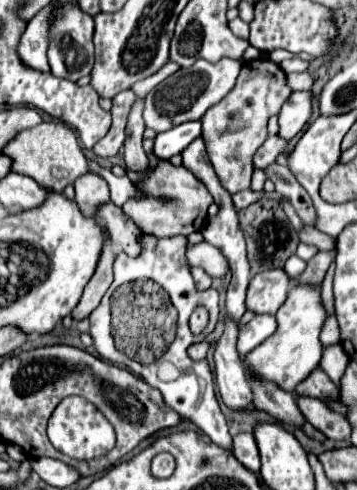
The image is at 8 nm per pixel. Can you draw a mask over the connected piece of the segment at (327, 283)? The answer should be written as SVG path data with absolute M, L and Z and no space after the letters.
M335 261L330 265L326 276L322 282L321 298L323 305L330 315L335 315L334 297L333 297L333 277L335 273Z

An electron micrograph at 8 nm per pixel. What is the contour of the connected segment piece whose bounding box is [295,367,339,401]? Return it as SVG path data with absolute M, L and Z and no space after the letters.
M315 369L315 373L311 377L307 377L307 381L301 381L295 389L297 395L311 395L317 399L325 399L325 397L337 397L339 389L331 383L331 379L319 369Z

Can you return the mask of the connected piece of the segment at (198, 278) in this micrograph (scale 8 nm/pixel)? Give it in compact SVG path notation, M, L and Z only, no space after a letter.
M193 267L193 269L191 269L191 273L193 273L194 282L199 291L205 291L205 289L209 289L209 287L211 287L211 277L209 277L203 269Z

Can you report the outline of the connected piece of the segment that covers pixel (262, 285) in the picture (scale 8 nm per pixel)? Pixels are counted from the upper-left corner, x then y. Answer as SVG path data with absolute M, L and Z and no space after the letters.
M271 269L267 273L257 273L247 289L247 309L253 313L271 313L285 303L291 289L291 279L283 269Z

